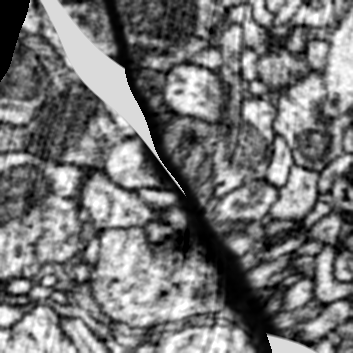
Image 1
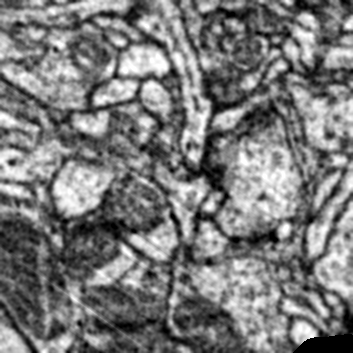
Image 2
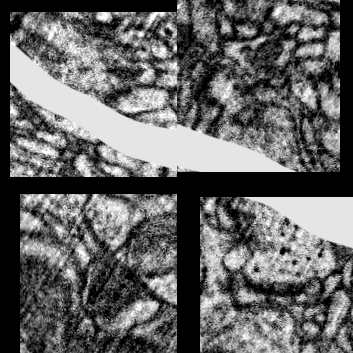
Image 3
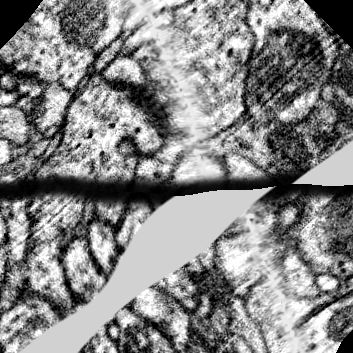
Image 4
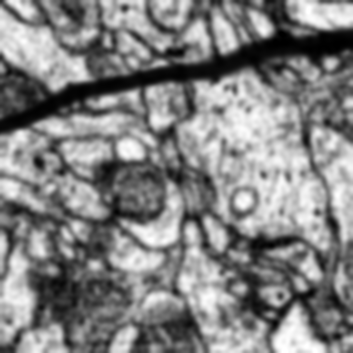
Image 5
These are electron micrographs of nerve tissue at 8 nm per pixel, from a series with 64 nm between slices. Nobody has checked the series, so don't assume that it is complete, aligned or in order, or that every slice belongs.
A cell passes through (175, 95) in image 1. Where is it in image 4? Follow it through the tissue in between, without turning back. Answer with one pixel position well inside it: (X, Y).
(239, 258)

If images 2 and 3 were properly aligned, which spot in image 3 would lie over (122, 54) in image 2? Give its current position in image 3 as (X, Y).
(159, 72)

